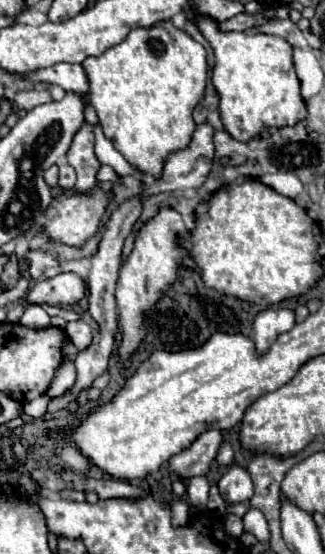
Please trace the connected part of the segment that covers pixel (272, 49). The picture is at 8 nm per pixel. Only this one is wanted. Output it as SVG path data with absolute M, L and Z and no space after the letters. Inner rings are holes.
M194 16L194 24L200 28L202 36L210 42L214 50L216 64L212 70L212 84L220 96L218 110L222 124L232 138L248 142L250 138L258 136L264 126L292 126L306 116L306 104L300 96L300 82L292 64L292 46L284 38L270 36L264 32L222 32L218 28L218 22L208 20L208 16Z

